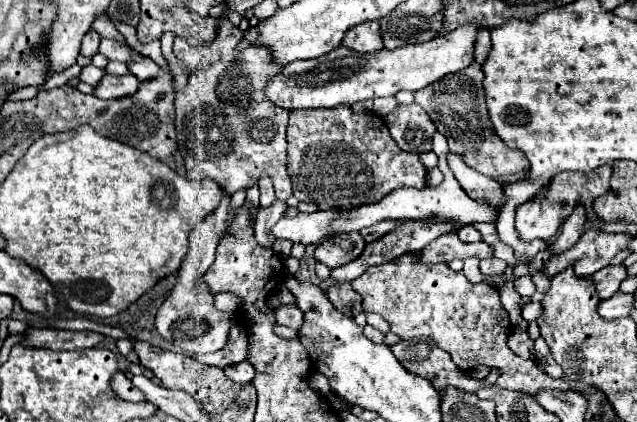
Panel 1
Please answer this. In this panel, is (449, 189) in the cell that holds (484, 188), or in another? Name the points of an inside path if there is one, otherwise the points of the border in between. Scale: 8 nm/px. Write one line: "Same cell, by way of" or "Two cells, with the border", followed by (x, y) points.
Two cells, with the border (450, 150), (447, 153), (448, 166), (452, 169), (456, 180), (468, 193), (468, 196), (474, 197), (476, 200), (484, 199), (499, 211)

